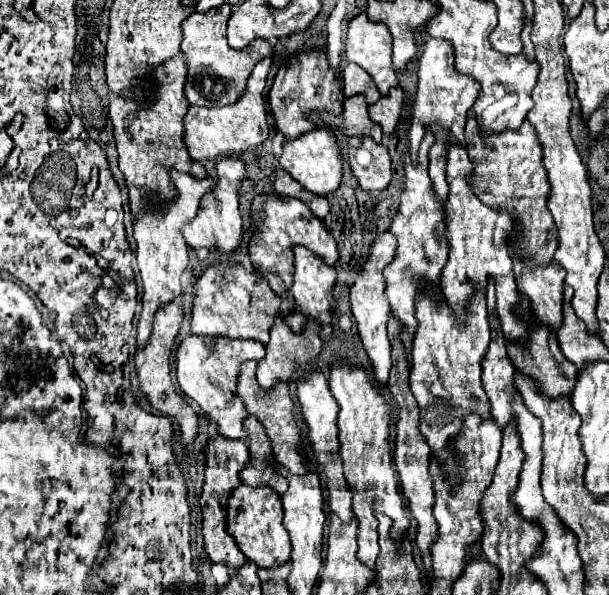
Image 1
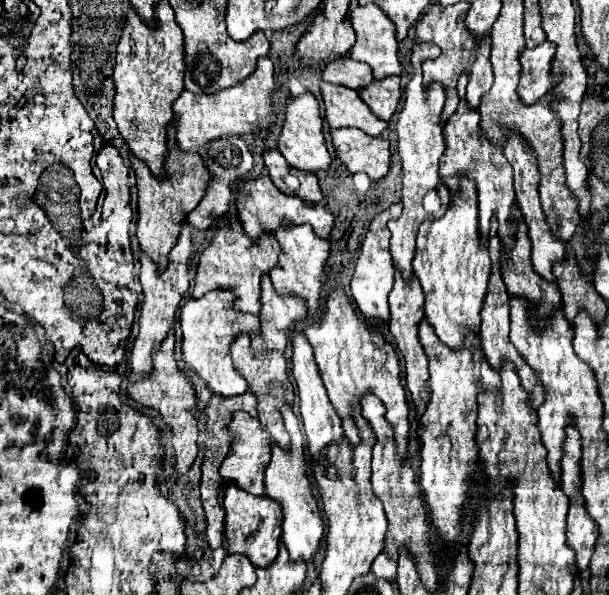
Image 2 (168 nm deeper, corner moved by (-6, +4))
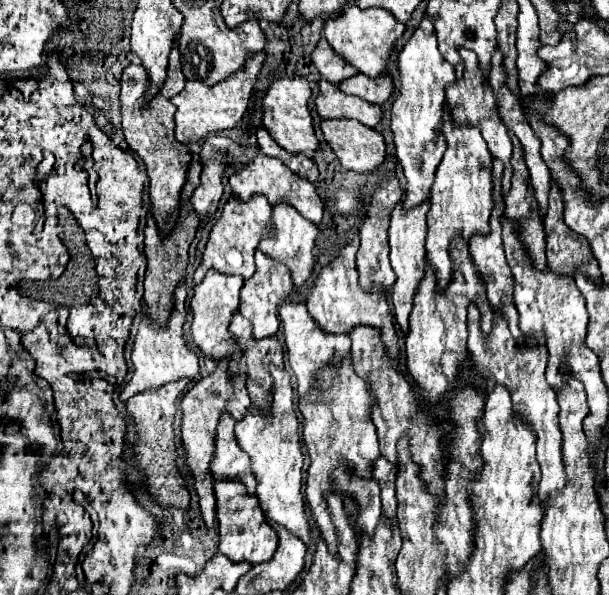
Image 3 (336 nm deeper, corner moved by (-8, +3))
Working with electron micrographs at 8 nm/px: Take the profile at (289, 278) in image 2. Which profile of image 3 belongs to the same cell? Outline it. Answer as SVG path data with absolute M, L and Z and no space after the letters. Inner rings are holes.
M284 202L272 206L272 220L270 220L270 224L274 228L274 236L260 240L258 248L266 256L284 262L290 268L290 272L292 272L294 286L298 290L302 290L304 282L312 274L312 266L314 266L314 240L318 236L318 228L316 228L316 224L312 224L310 220L306 220L304 216L300 216L296 212L296 208L292 208L292 204L284 204Z

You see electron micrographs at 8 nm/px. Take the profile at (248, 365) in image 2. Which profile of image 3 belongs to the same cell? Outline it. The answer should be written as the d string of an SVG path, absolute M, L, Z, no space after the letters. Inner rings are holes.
M236 312L236 316L232 318L232 324L230 324L230 332L244 348L248 394L256 406L266 408L270 402L270 388L272 388L272 376L268 372L268 366L276 364L282 368L284 352L282 352L282 346L276 336L256 340L250 334L250 330L252 330L250 320L246 320L244 316L240 316L240 312Z

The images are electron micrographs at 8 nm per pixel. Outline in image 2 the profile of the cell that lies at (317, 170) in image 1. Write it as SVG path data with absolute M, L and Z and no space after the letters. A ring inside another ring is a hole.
M304 93L296 99L288 99L286 107L286 119L282 133L278 137L278 151L284 155L290 167L306 173L318 173L318 171L328 171L330 169L330 153L324 143L324 133L322 133L322 117L320 117L320 105L312 93Z

